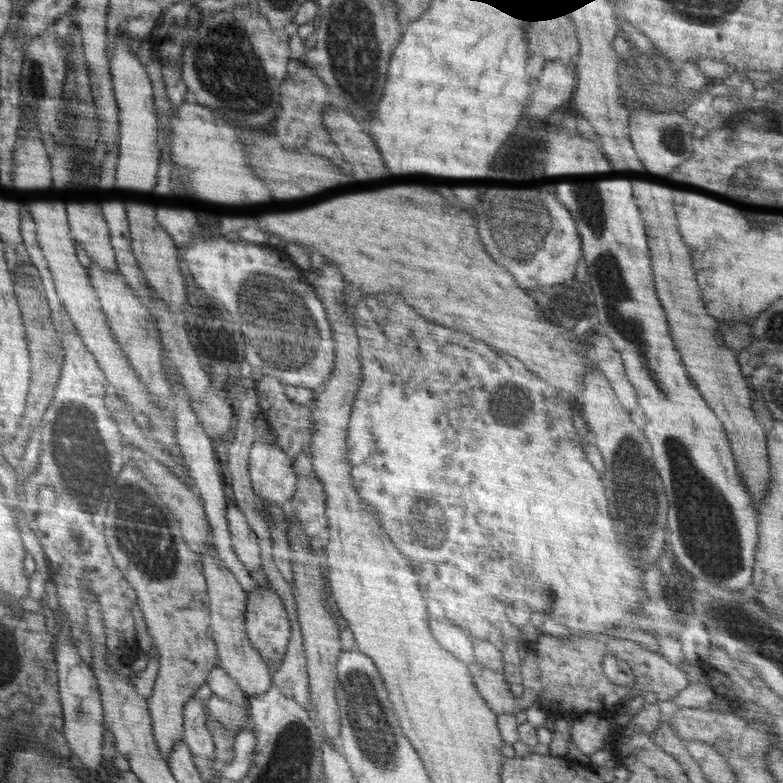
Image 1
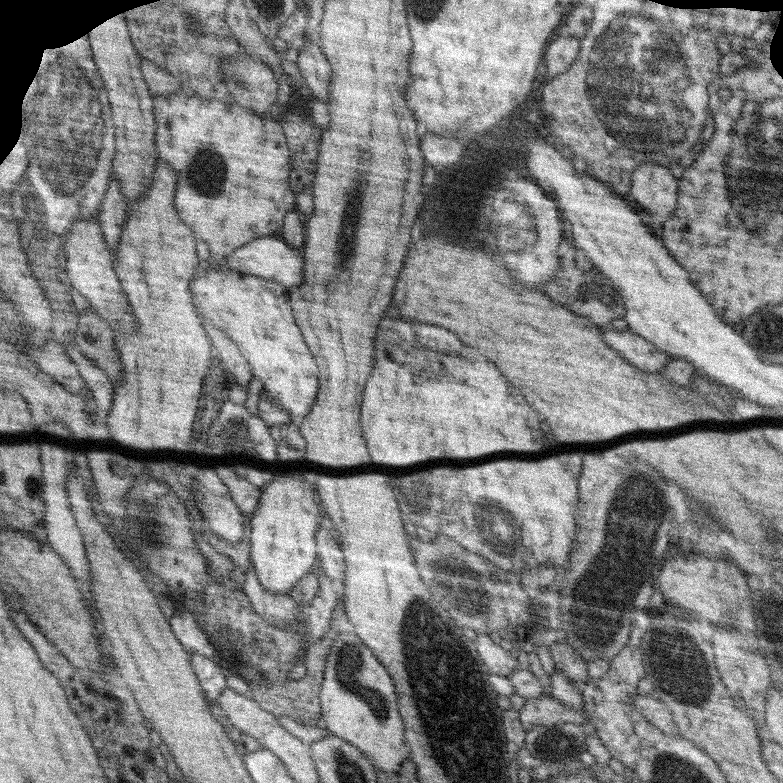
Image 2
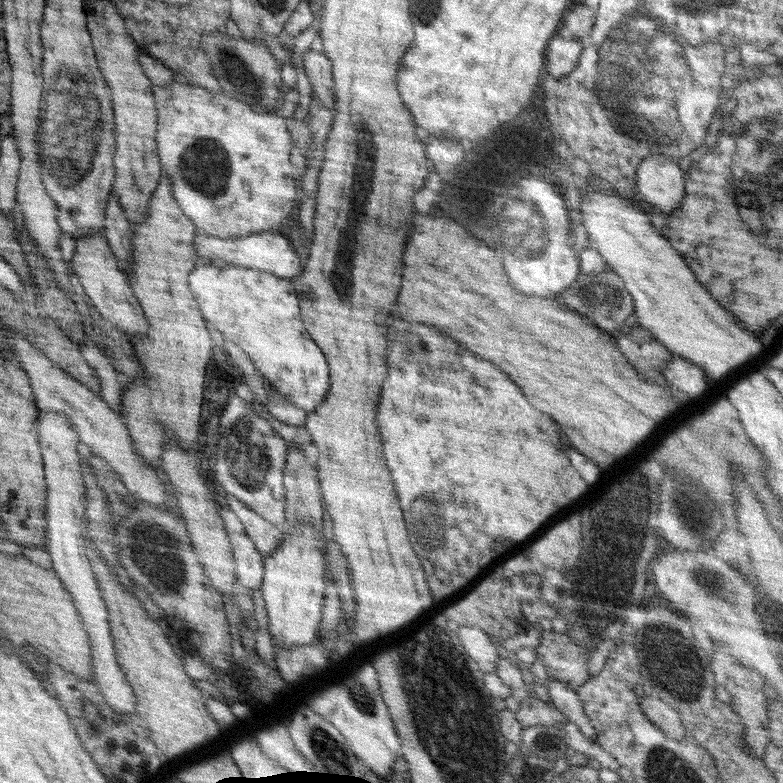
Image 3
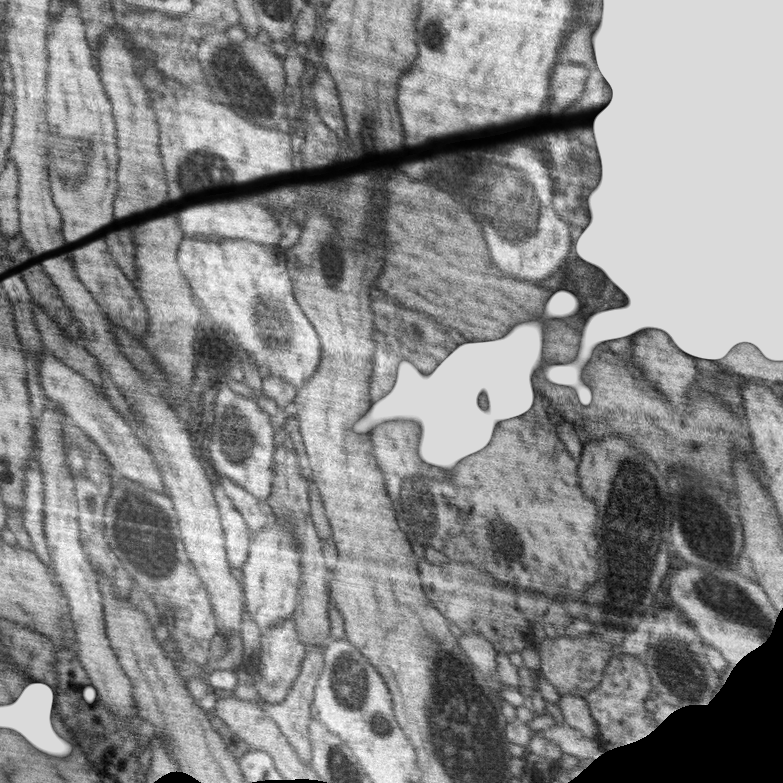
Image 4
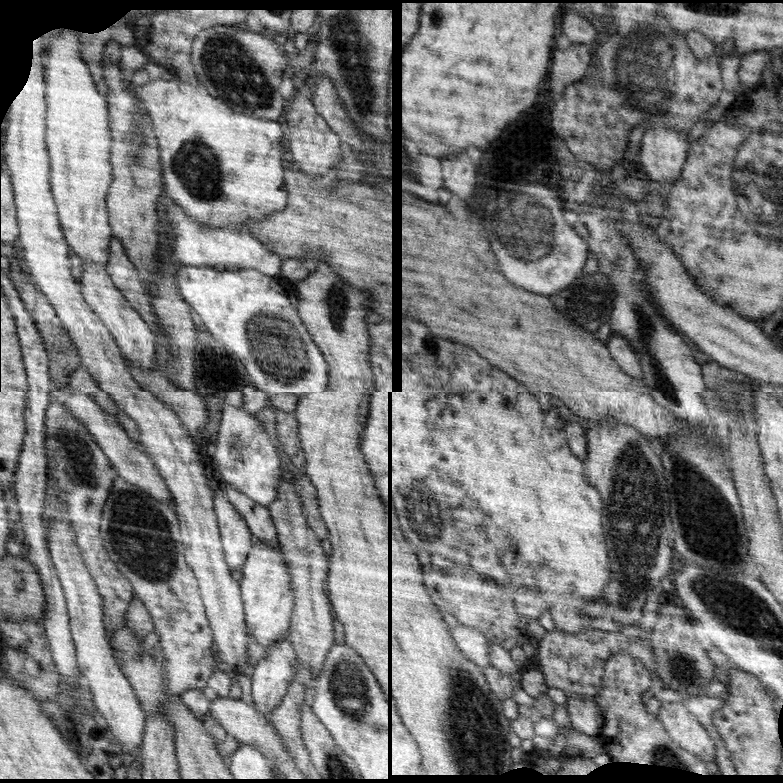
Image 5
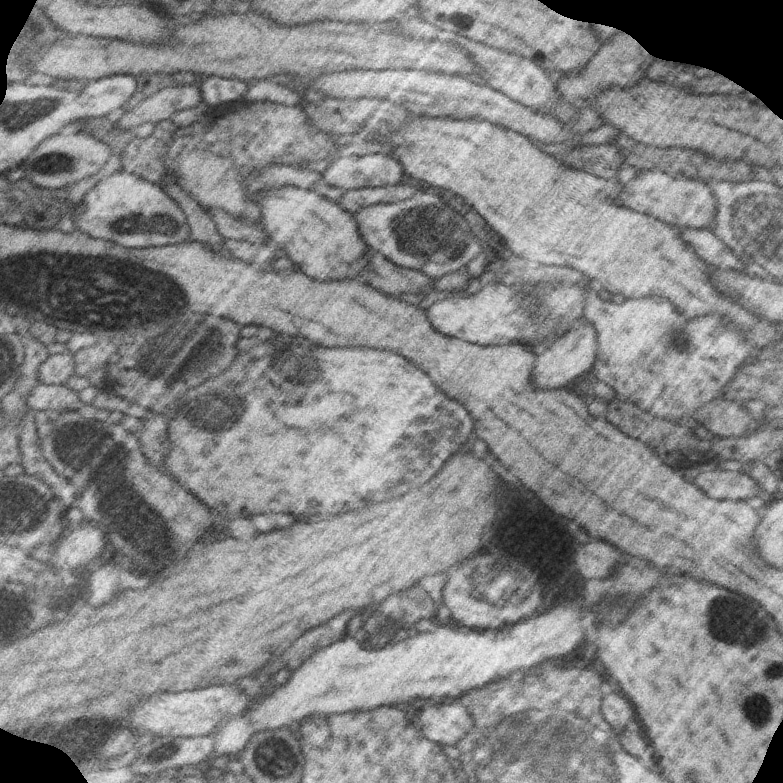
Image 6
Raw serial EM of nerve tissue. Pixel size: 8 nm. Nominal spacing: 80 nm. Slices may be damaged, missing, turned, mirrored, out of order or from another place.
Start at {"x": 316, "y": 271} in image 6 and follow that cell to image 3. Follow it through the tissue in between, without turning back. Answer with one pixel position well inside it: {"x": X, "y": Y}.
{"x": 294, "y": 580}

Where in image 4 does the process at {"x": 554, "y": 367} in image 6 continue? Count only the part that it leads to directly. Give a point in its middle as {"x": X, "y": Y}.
{"x": 233, "y": 220}

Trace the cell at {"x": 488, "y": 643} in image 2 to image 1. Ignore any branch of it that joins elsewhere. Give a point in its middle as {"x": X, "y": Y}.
{"x": 455, "y": 639}

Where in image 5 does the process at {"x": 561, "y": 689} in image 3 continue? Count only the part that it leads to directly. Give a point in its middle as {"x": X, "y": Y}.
{"x": 586, "y": 718}

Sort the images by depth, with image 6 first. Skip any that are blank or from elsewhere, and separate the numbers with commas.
6, 2, 3, 4, 5, 1

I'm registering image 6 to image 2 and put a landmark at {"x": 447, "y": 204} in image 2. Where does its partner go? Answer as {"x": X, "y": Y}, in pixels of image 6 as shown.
{"x": 540, "y": 536}

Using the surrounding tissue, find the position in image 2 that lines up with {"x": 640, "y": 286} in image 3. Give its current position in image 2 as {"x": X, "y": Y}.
{"x": 630, "y": 285}

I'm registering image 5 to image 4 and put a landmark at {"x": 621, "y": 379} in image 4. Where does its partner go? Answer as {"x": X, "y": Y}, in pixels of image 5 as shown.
{"x": 633, "y": 388}

